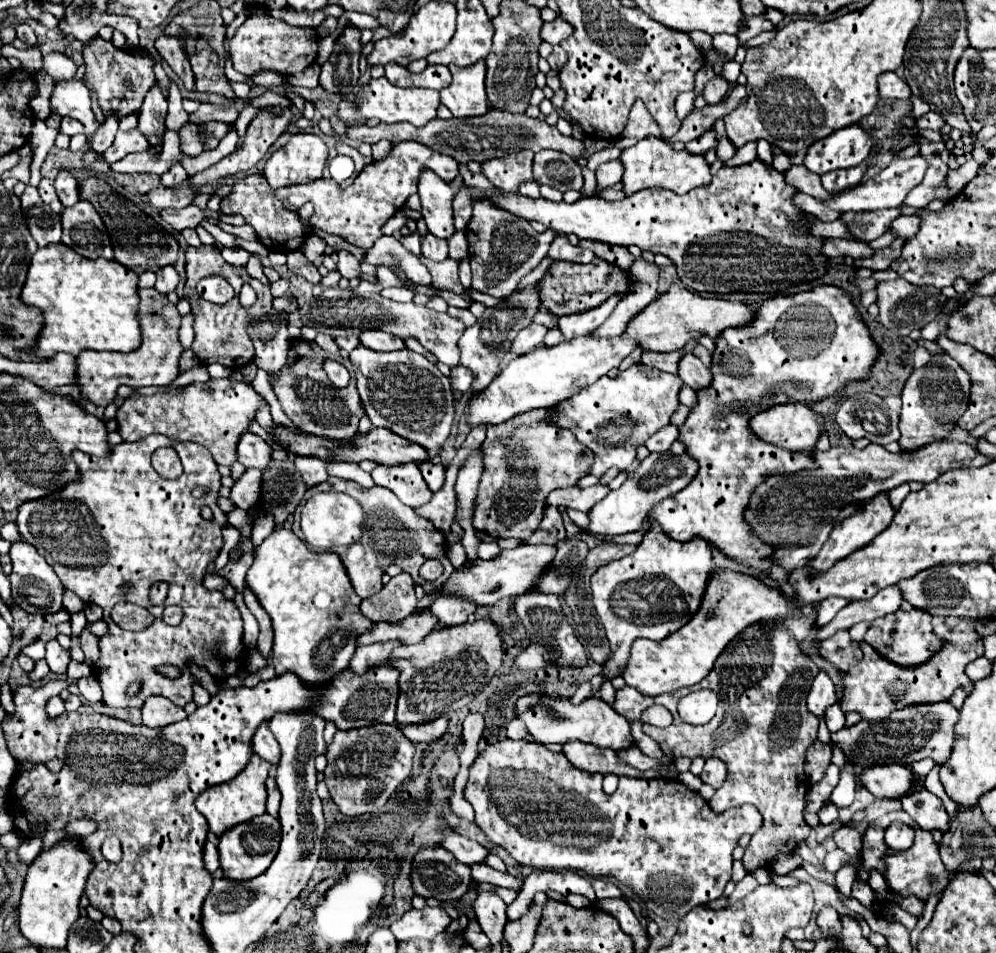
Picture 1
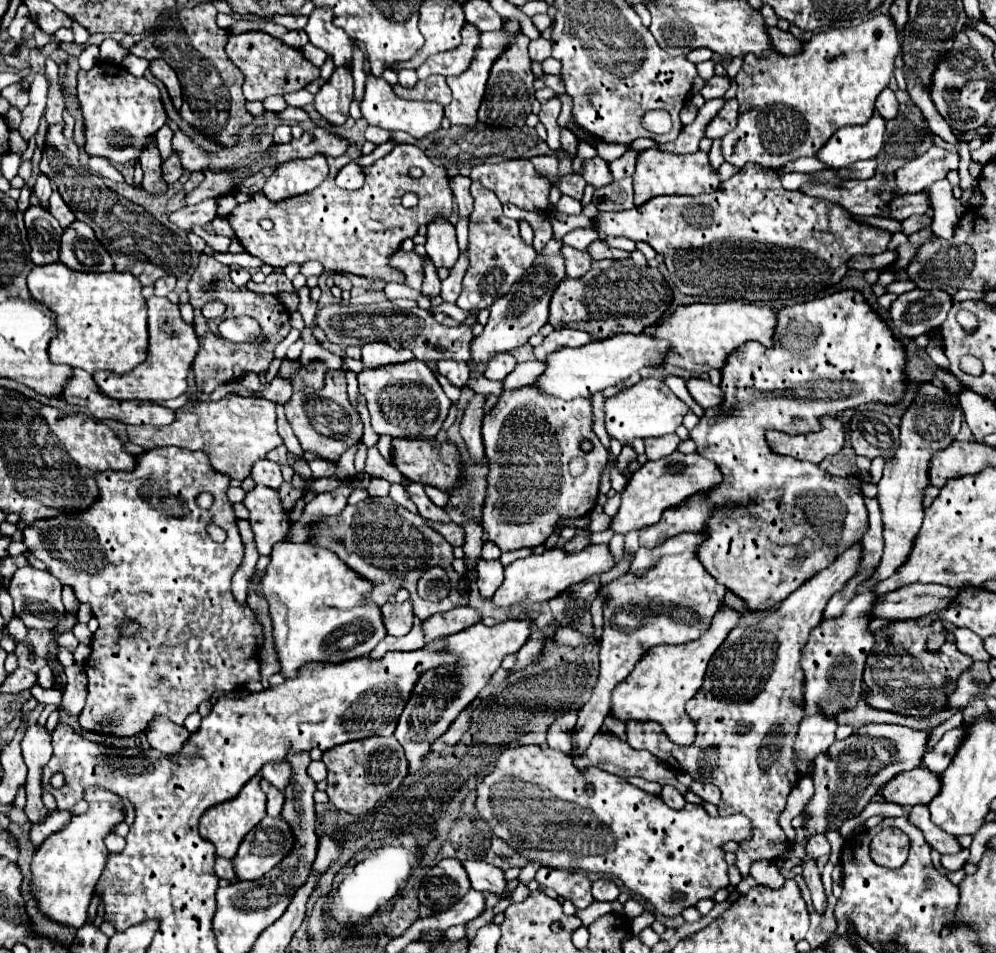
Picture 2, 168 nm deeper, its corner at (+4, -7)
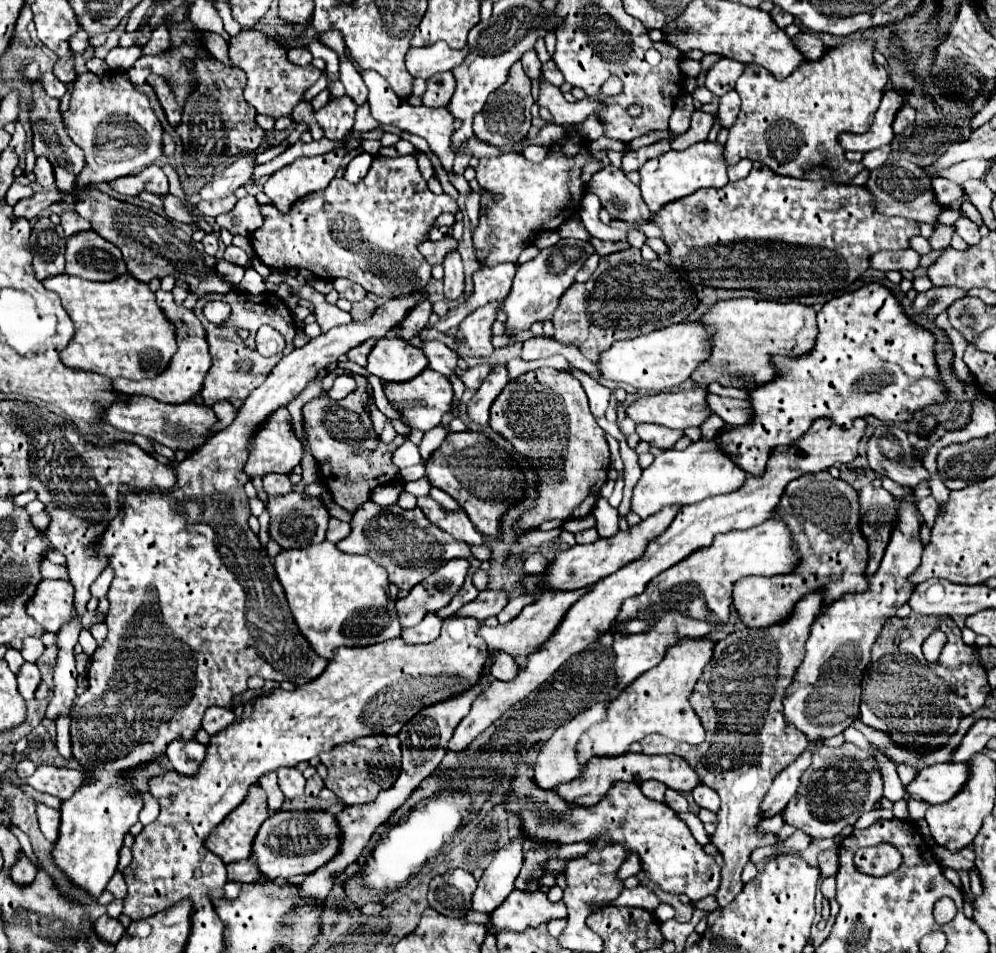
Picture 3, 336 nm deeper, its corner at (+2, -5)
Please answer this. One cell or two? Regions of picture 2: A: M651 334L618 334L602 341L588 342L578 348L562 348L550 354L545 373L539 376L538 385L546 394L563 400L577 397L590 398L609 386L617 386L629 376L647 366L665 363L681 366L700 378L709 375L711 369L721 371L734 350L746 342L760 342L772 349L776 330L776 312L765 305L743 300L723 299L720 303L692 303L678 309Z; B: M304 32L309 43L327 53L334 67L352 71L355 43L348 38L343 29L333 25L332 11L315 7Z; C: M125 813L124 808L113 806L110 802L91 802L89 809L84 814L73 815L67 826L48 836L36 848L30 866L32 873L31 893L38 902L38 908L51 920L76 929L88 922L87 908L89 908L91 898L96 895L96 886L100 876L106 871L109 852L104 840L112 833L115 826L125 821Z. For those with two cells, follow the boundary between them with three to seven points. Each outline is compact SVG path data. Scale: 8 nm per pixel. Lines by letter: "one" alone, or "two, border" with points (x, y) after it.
A: two, border (652, 335), (668, 340), (671, 343), (671, 349), (664, 357), (666, 362)
B: one
C: one

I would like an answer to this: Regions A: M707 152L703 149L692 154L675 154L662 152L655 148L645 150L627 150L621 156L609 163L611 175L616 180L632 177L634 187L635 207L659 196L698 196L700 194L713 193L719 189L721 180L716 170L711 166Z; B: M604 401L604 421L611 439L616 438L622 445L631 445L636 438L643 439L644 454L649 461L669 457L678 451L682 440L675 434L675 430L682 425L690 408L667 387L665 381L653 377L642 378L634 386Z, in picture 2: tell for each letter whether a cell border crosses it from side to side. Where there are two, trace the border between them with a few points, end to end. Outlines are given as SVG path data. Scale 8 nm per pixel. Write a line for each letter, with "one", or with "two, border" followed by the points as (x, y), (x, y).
A: two, border (640, 151), (635, 158), (632, 176)
B: two, border (674, 433), (670, 432), (661, 436), (647, 436), (643, 439)

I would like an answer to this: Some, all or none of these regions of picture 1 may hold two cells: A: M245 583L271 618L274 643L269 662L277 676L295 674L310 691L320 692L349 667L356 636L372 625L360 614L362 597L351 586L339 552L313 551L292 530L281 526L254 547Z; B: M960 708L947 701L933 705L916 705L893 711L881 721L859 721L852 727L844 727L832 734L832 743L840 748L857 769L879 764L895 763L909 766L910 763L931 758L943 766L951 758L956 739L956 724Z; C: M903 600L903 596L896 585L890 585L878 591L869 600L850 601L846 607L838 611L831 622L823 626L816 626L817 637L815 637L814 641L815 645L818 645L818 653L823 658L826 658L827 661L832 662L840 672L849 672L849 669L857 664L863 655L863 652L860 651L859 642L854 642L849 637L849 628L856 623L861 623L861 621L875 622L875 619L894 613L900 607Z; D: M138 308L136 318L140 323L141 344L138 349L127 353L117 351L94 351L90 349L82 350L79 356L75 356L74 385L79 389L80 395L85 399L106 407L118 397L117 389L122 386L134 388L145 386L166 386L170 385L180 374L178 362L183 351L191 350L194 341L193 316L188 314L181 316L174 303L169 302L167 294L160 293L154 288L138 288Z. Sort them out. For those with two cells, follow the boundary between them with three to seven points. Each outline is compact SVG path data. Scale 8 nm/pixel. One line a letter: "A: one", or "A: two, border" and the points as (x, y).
A: one
B: one
C: two, border (847, 630), (839, 630), (826, 638), (818, 646)
D: two, border (182, 316), (177, 339), (184, 350)

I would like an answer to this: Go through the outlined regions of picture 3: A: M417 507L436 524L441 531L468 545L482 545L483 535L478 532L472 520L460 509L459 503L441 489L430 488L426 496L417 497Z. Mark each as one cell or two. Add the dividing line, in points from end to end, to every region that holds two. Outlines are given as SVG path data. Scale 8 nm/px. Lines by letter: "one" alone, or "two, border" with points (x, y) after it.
A: two, border (428, 495), (445, 509), (459, 509)

